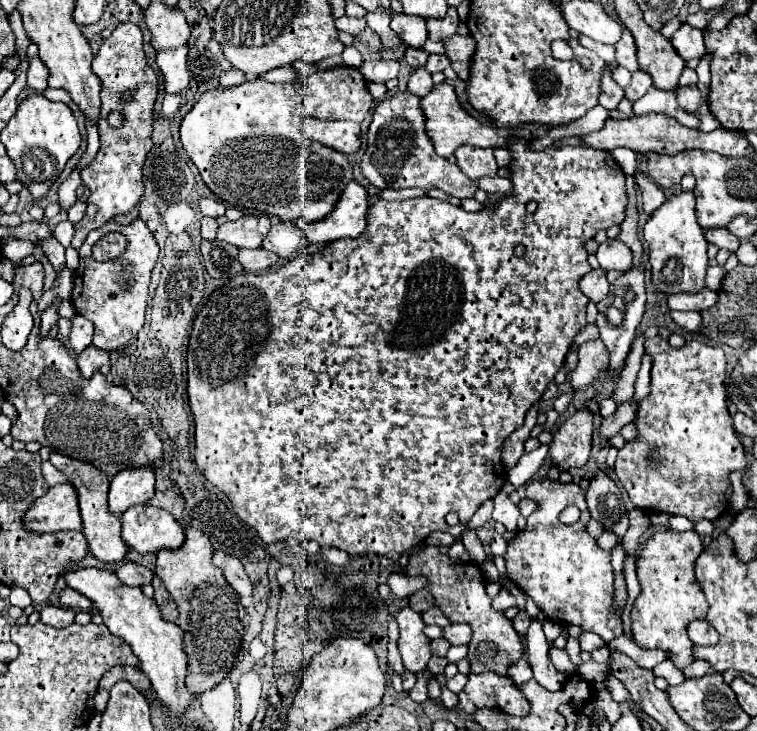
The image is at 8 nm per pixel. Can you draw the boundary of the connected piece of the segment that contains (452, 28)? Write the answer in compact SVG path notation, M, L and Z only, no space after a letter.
M449 8L445 18L431 18L431 20L427 20L429 38L431 40L449 40L451 36L457 34L457 24L459 24L457 10Z

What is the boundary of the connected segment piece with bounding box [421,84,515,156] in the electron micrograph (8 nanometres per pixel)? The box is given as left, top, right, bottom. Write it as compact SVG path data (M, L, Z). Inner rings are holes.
M439 84L435 86L425 98L421 98L421 108L427 116L427 134L433 140L435 152L439 156L451 156L455 148L461 148L463 144L479 146L479 148L507 148L509 140L515 138L513 128L497 128L485 122L479 122L473 118L461 104L455 94L455 88L451 84Z

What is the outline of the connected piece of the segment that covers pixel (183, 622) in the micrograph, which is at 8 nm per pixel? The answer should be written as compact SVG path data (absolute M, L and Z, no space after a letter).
M185 526L183 548L175 552L157 552L155 574L163 580L169 594L179 606L177 624L185 632L185 652L189 656L189 676L187 688L201 696L205 690L211 690L231 668L239 648L241 648L241 618L245 608L239 600L239 594L223 580L223 572L211 562L213 548L205 532Z

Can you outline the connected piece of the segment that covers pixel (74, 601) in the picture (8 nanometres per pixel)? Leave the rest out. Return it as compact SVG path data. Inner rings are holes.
M65 588L65 590L61 592L59 600L61 600L61 604L63 604L63 606L73 608L75 612L91 612L91 610L93 610L91 600L87 600L83 594L75 592L73 588Z

